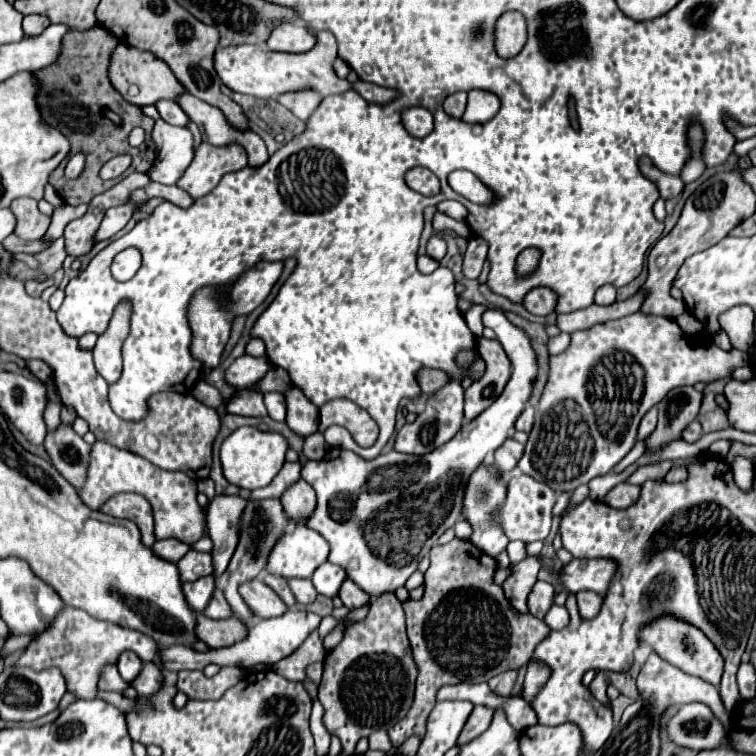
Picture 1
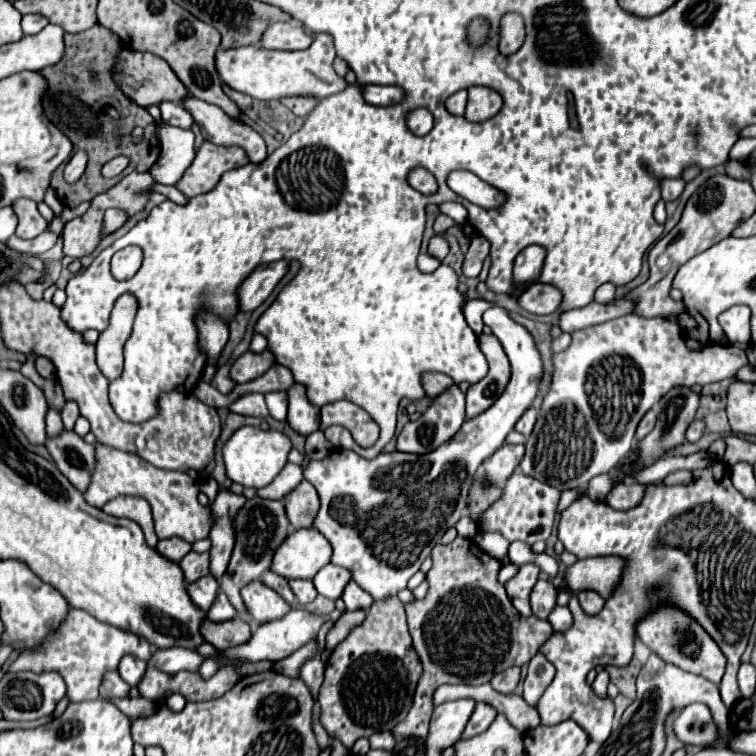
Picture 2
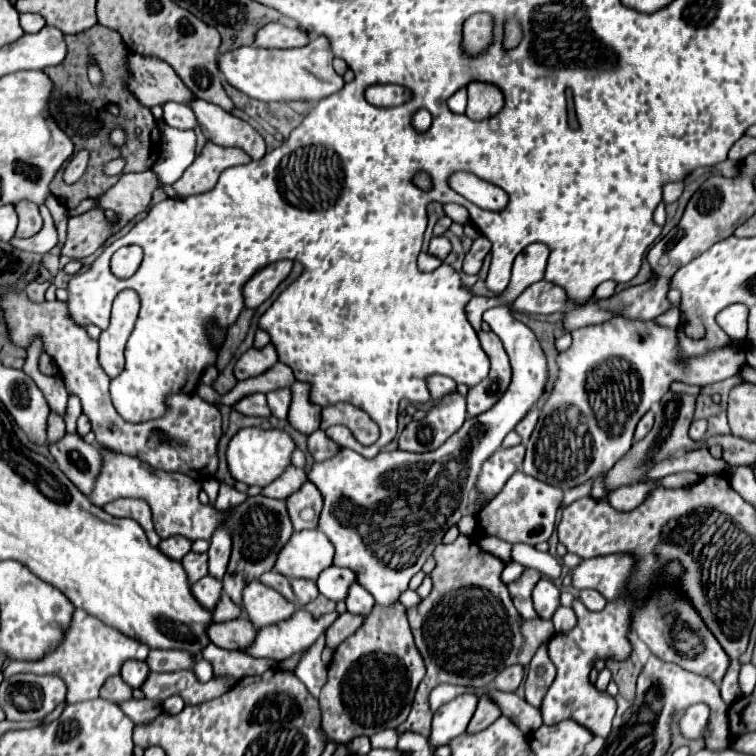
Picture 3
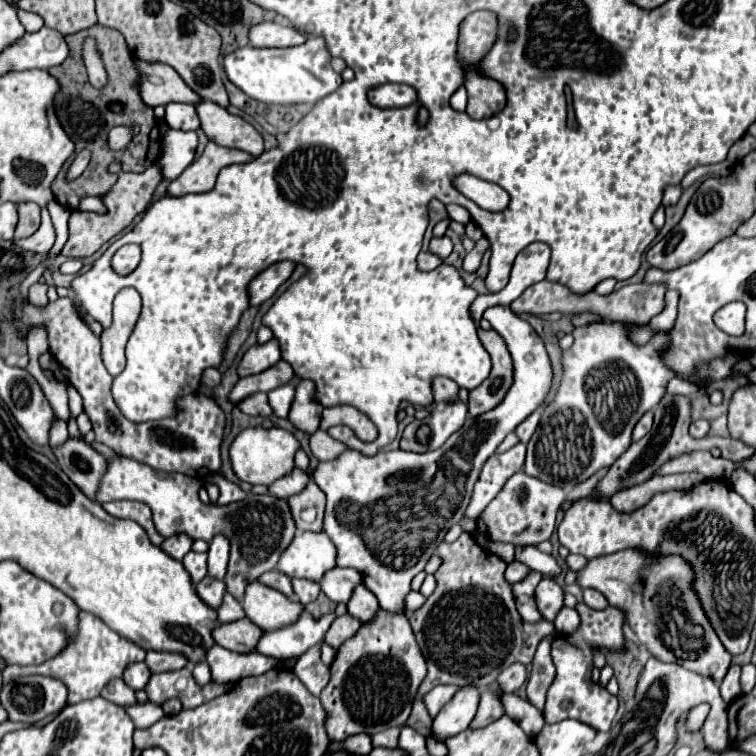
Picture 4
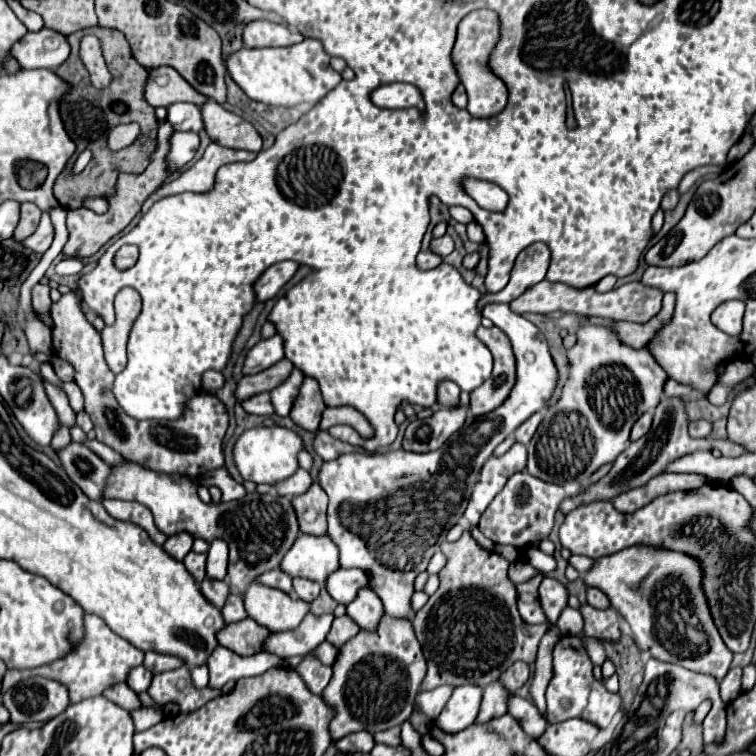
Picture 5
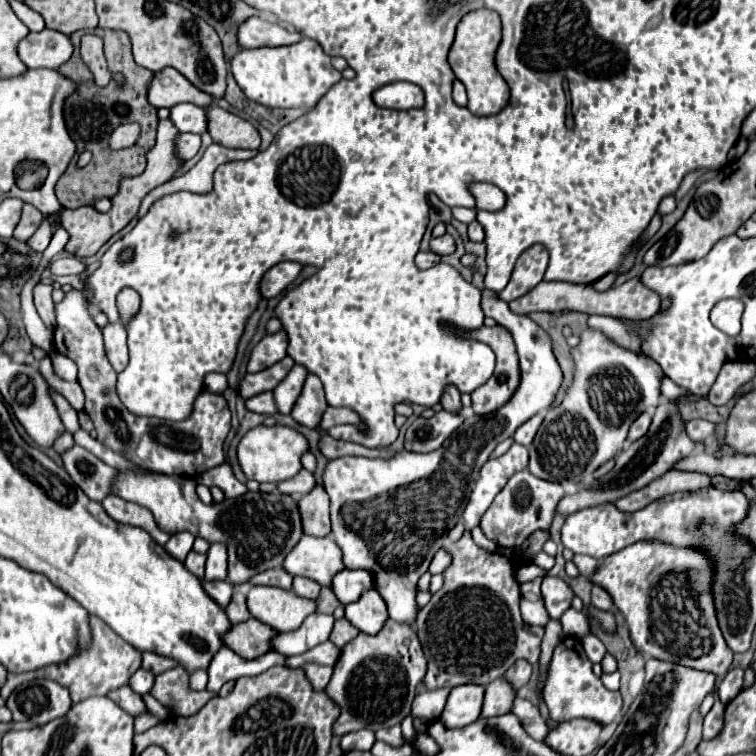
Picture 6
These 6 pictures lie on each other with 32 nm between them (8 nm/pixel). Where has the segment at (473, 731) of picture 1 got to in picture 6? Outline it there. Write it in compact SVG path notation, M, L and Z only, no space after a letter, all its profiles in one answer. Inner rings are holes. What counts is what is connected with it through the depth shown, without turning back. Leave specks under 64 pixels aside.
M504 678L494 680L492 684L486 686L480 718L502 716L502 714L510 712L514 698L516 698L516 692L514 690L508 690L508 684L504 684Z

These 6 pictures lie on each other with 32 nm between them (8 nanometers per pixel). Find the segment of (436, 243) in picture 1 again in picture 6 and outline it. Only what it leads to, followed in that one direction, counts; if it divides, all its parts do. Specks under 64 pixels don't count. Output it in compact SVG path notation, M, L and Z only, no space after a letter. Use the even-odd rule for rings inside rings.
M444 234L440 238L432 238L430 242L430 250L444 256L444 254L452 254L454 252L454 240L450 234Z

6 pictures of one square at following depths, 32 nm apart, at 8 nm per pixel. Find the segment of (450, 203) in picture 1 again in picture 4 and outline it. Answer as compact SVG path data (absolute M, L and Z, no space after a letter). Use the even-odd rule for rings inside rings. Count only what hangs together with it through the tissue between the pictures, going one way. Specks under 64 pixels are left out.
M448 204L446 206L448 210L448 216L454 220L454 222L460 222L460 224L468 224L472 218L470 218L470 212L458 204Z

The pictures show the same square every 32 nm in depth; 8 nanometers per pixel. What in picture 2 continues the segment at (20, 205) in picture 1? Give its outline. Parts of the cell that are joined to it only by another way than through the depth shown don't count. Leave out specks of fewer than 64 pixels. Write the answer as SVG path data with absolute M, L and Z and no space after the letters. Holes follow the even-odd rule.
M20 198L20 200L16 200L16 202L12 204L12 210L14 210L16 216L18 216L18 228L16 228L16 236L18 236L18 238L30 240L30 238L40 236L40 234L46 230L48 222L46 222L46 218L42 218L42 214L38 212L34 200Z

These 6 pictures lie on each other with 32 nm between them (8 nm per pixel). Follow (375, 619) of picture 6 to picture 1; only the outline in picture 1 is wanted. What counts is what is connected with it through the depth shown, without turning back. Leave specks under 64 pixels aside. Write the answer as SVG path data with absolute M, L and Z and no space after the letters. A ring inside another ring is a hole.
M346 578L344 584L340 586L338 596L340 596L340 600L344 602L344 606L348 606L350 610L360 608L360 606L364 606L364 604L370 602L370 596L368 596L360 586L356 586L352 580L348 580L348 578Z

